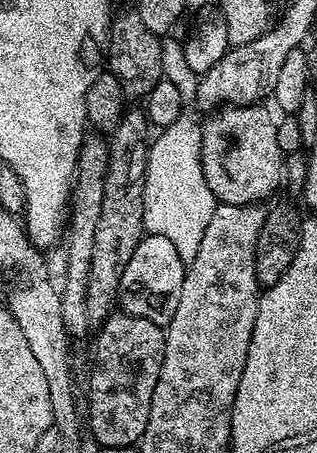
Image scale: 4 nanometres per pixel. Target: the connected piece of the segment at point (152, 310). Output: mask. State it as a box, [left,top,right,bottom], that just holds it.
[119,237,186,325]

